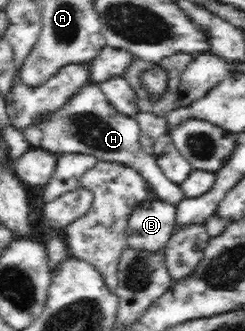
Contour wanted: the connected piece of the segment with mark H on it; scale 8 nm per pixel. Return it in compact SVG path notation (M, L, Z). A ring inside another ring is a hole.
M90 82L66 110L58 109L54 120L43 121L42 126L30 126L30 130L21 130L31 148L44 148L57 155L63 153L95 155L98 161L122 163L136 170L142 176L156 198L173 205L185 198L182 187L166 179L166 174L158 166L152 153L139 143L140 127L133 117L115 109L97 83Z

